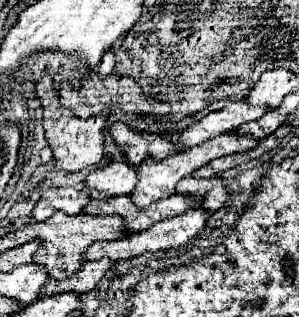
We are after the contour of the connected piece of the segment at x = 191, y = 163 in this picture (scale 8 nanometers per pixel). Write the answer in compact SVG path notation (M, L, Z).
M228 132L228 134L220 134L208 142L202 142L198 146L192 146L184 152L176 152L164 160L154 160L154 158L146 158L140 166L138 166L138 184L134 186L134 190L130 192L130 198L132 198L132 204L140 206L140 208L146 208L150 206L152 202L160 200L160 198L168 198L170 194L174 194L174 188L176 184L184 178L184 176L190 176L194 170L202 168L204 164L208 164L210 160L214 158L222 158L226 154L236 154L236 152L246 152L250 148L254 148L258 144L258 140L254 138L244 138L244 136L238 136L234 132Z

